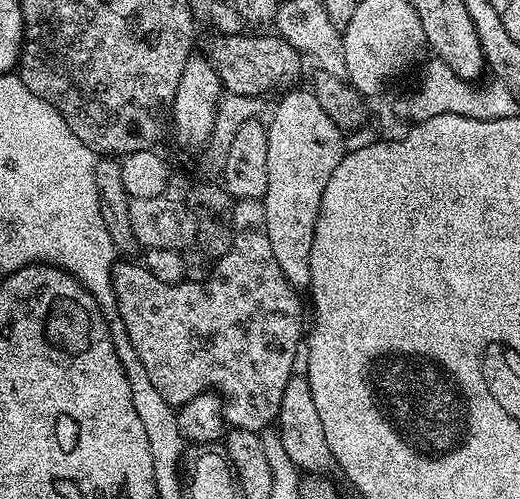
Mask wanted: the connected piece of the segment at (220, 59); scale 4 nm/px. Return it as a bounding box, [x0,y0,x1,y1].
[210,33,302,97]

